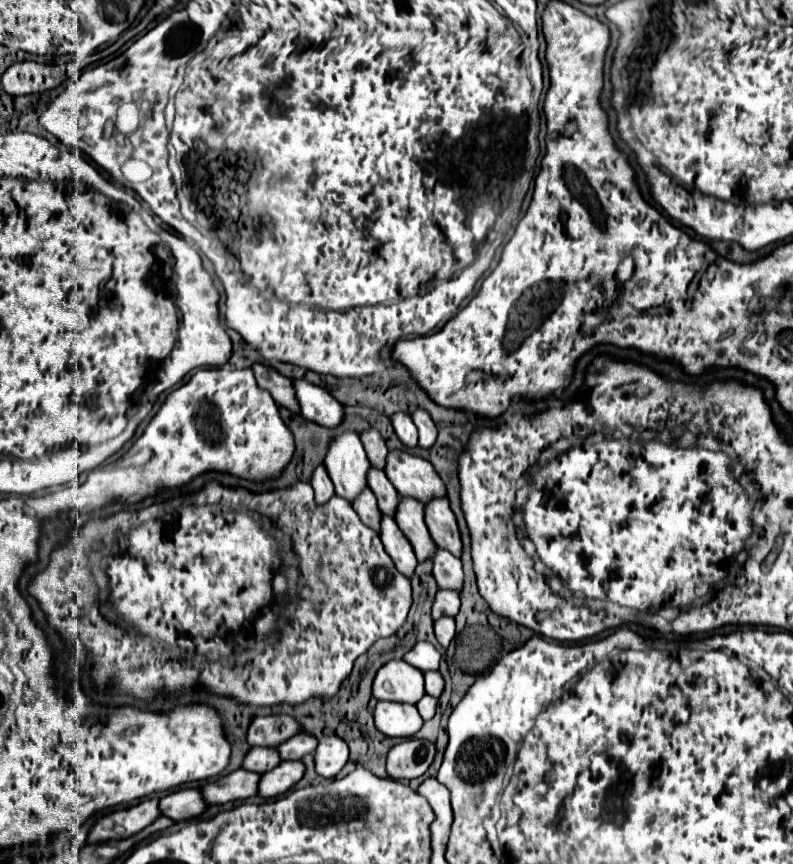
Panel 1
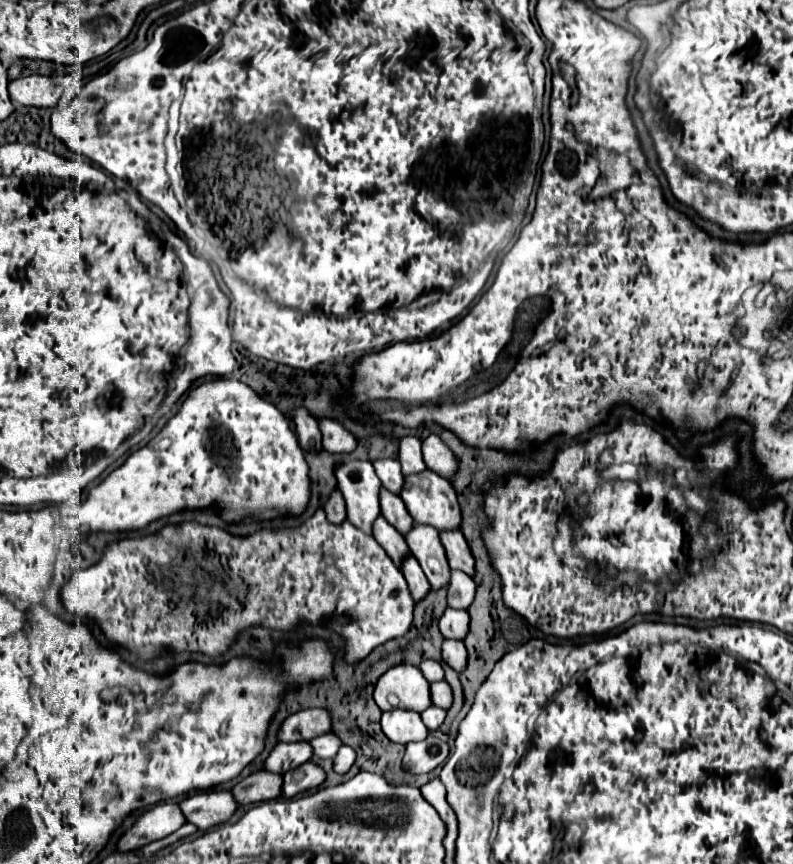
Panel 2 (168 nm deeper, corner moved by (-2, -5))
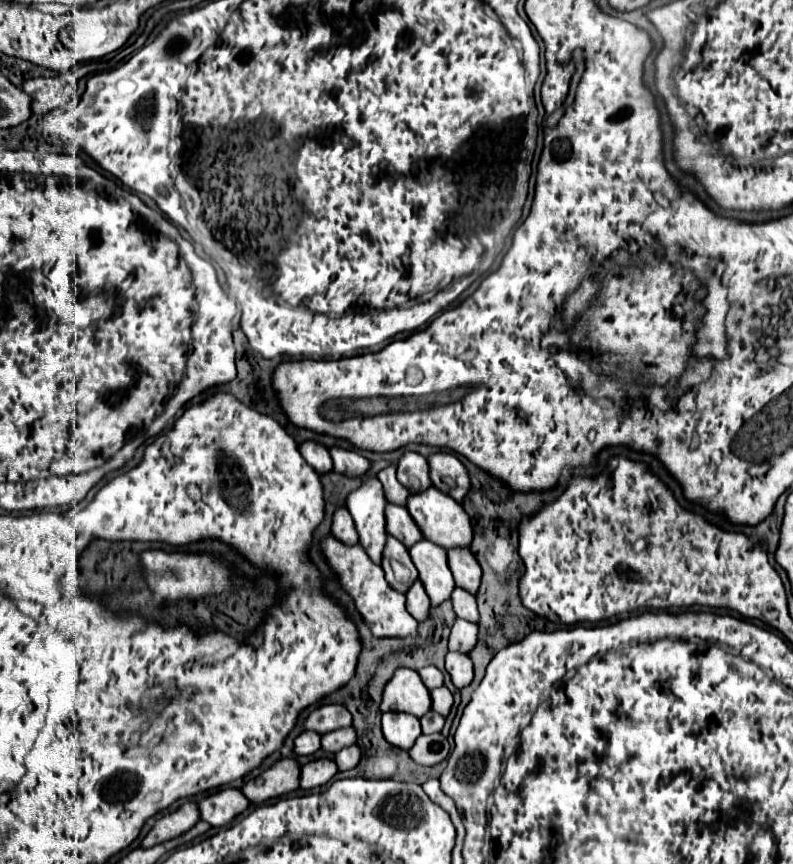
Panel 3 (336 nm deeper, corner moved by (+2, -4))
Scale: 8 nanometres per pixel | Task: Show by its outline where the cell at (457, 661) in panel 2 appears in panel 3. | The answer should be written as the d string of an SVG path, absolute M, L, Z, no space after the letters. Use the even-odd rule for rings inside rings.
M448 653L446 655L446 671L452 677L452 683L462 689L468 687L474 679L474 667L468 655L464 653Z

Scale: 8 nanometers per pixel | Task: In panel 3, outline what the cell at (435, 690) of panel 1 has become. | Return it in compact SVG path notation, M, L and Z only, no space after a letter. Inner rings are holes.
M438 687L438 689L430 691L430 695L432 695L432 709L434 709L436 713L440 713L442 717L446 717L446 715L450 713L452 703L454 703L452 693L450 693L446 687Z

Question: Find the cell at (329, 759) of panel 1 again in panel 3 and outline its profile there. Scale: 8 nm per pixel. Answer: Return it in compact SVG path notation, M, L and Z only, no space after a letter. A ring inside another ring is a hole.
M350 745L350 747L344 747L342 751L336 753L336 765L340 771L346 771L346 769L354 769L358 765L362 757L362 749L358 745Z

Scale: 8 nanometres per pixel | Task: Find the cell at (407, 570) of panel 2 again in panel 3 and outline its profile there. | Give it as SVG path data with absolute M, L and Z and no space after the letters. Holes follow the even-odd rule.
M416 581L410 587L410 591L406 593L406 607L416 617L418 623L428 619L428 615L430 615L430 599L428 599L428 595L426 595L426 591L424 591L420 581Z

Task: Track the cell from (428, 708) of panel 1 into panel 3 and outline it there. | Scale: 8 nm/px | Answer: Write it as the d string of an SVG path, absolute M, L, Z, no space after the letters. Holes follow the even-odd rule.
M428 711L428 713L420 719L420 723L422 723L422 733L438 733L438 731L442 731L442 727L444 727L444 717L438 715L436 711Z

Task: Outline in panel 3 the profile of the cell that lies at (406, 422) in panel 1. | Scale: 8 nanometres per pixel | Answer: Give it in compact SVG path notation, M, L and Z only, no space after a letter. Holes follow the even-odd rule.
M406 451L398 463L398 481L410 489L410 493L422 493L432 487L428 461L412 451Z

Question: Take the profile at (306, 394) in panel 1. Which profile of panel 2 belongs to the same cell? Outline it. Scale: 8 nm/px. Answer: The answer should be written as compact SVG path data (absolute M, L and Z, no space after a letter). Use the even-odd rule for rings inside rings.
M318 418L318 428L322 432L322 446L328 452L352 452L356 448L354 434L336 418Z

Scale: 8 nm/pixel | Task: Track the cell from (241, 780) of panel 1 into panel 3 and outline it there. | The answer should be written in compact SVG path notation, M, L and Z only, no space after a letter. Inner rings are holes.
M280 759L262 775L258 775L256 779L250 779L242 787L242 791L252 803L260 805L260 803L276 799L280 795L296 791L298 781L300 781L298 761L296 759Z

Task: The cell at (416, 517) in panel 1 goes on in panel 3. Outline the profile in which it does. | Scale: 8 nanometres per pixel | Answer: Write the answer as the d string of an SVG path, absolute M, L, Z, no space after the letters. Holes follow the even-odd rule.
M428 539L418 541L410 549L410 557L420 573L420 581L432 601L432 607L438 607L446 599L450 599L454 585L454 577L448 569L448 557L446 551L438 545L434 545Z

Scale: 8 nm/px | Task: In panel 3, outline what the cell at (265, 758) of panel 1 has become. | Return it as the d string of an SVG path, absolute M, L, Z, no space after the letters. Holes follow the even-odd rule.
M304 731L296 741L294 741L294 751L298 755L312 755L316 753L322 745L320 745L322 735L320 733L312 733L312 731Z

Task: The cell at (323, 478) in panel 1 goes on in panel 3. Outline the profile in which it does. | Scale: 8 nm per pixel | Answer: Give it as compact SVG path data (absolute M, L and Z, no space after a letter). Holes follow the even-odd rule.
M346 507L336 509L332 519L332 535L338 541L346 541L346 545L358 543L358 533L354 529L354 521L350 521L350 513L346 513Z

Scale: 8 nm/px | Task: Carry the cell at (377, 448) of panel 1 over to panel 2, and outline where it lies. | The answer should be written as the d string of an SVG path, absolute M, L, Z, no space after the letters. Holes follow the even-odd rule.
M378 458L374 460L374 468L378 478L382 480L382 486L388 488L390 492L398 494L402 488L402 470L400 470L400 462L398 460L390 460L390 458Z

